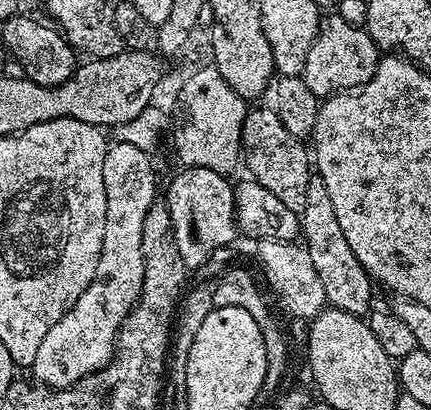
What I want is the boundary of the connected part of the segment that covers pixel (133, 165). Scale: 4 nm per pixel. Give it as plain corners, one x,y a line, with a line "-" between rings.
111,142
106,148
104,157
104,189
106,190
106,220
104,221
104,245
100,253
100,265
96,265
96,277
92,277
92,285
80,293
80,301
48,329
40,350
36,353
36,361
32,368
33,378
44,387
61,389
79,383
86,375
93,375
108,366
114,357
114,348
118,342
118,331
122,323
130,316
130,312
144,295
144,217
148,209
156,201
160,191
160,183
154,180
154,163
144,149
122,142

